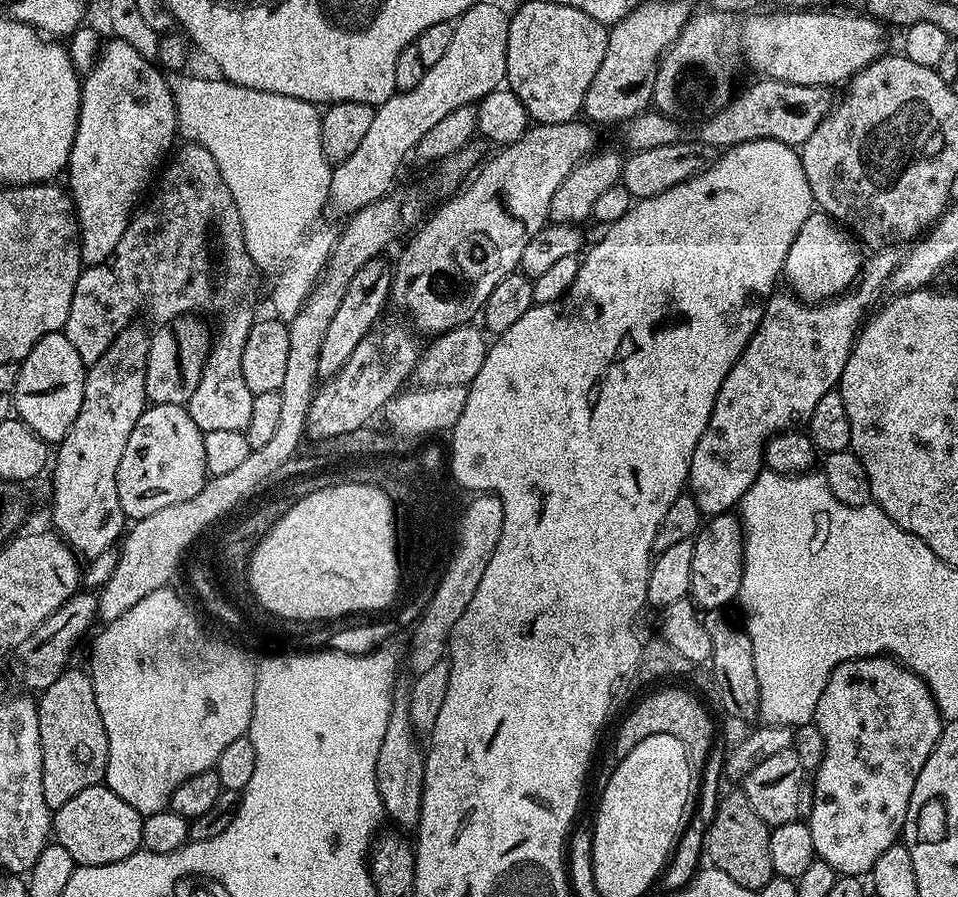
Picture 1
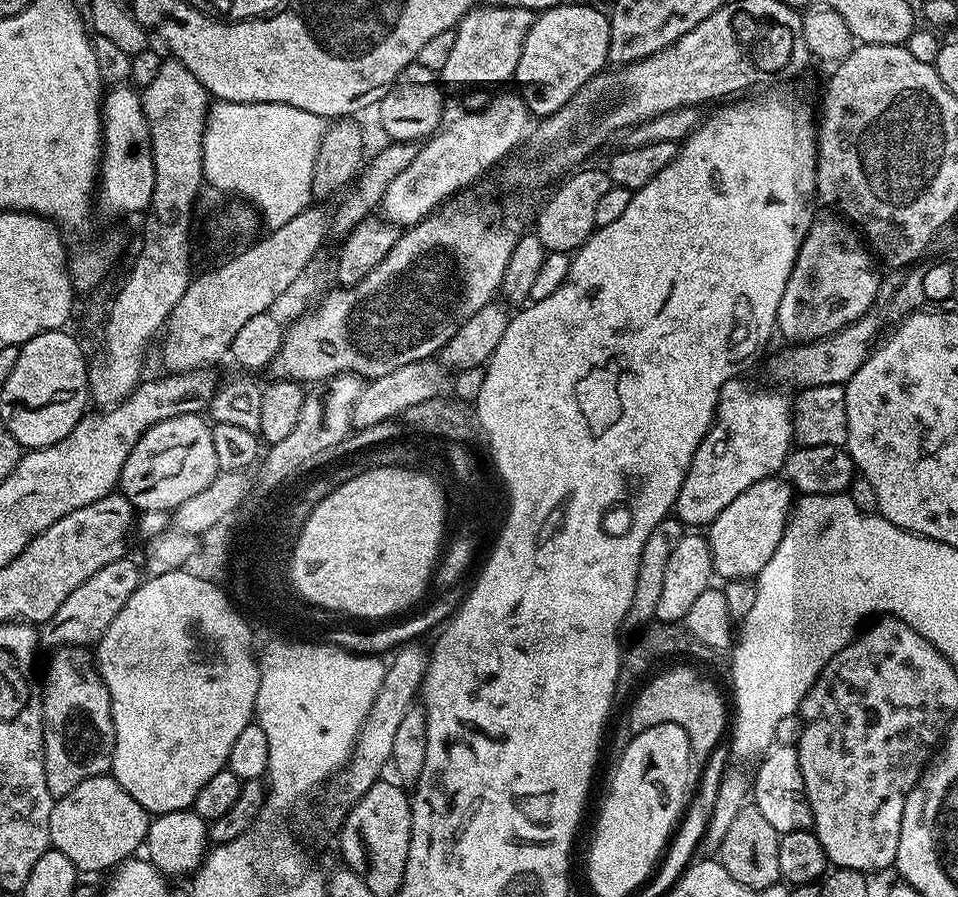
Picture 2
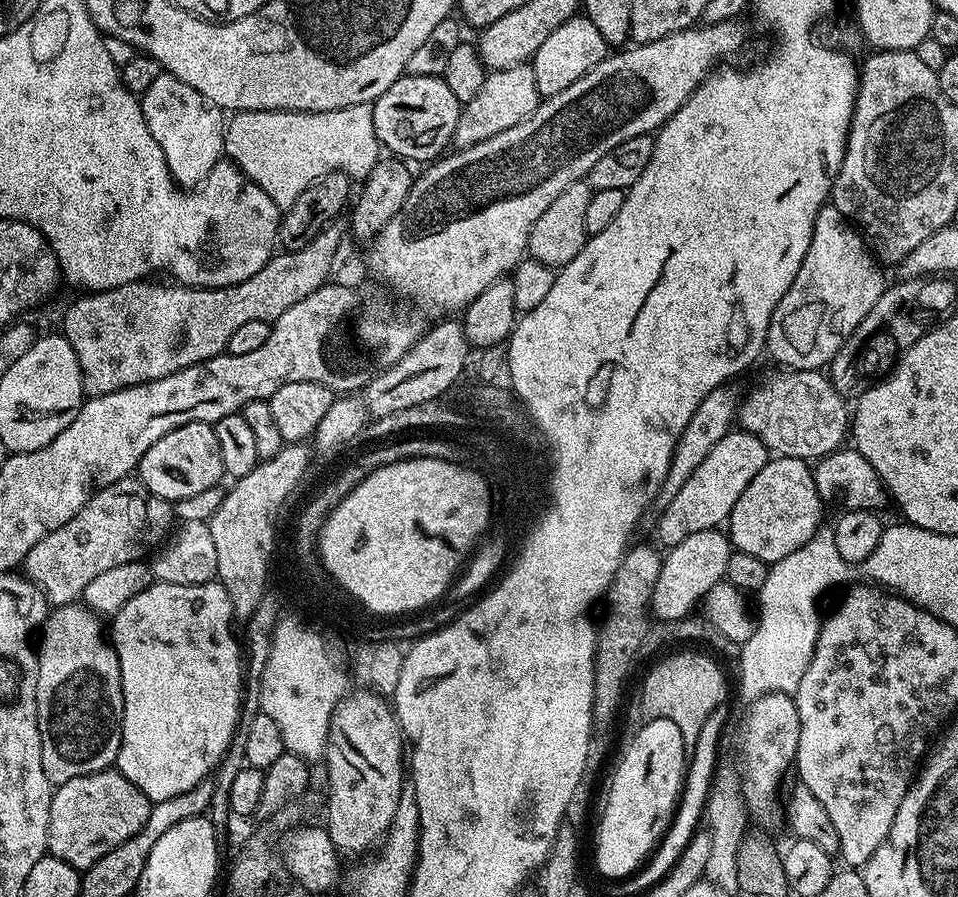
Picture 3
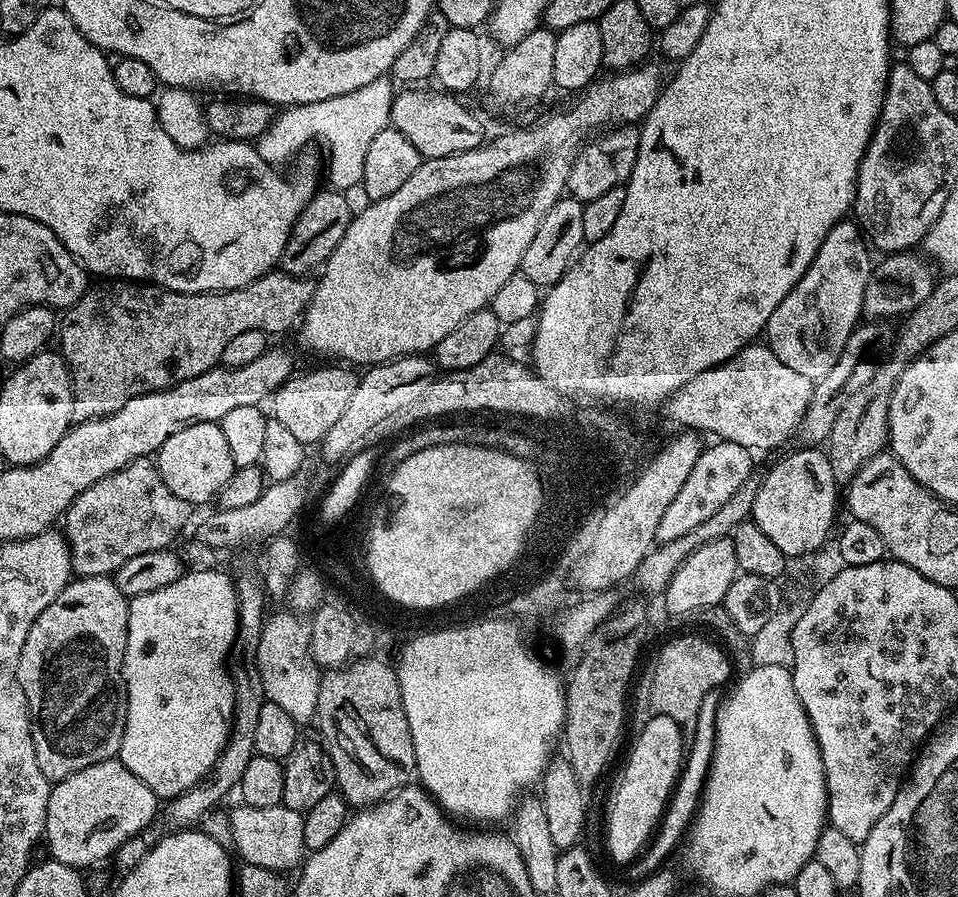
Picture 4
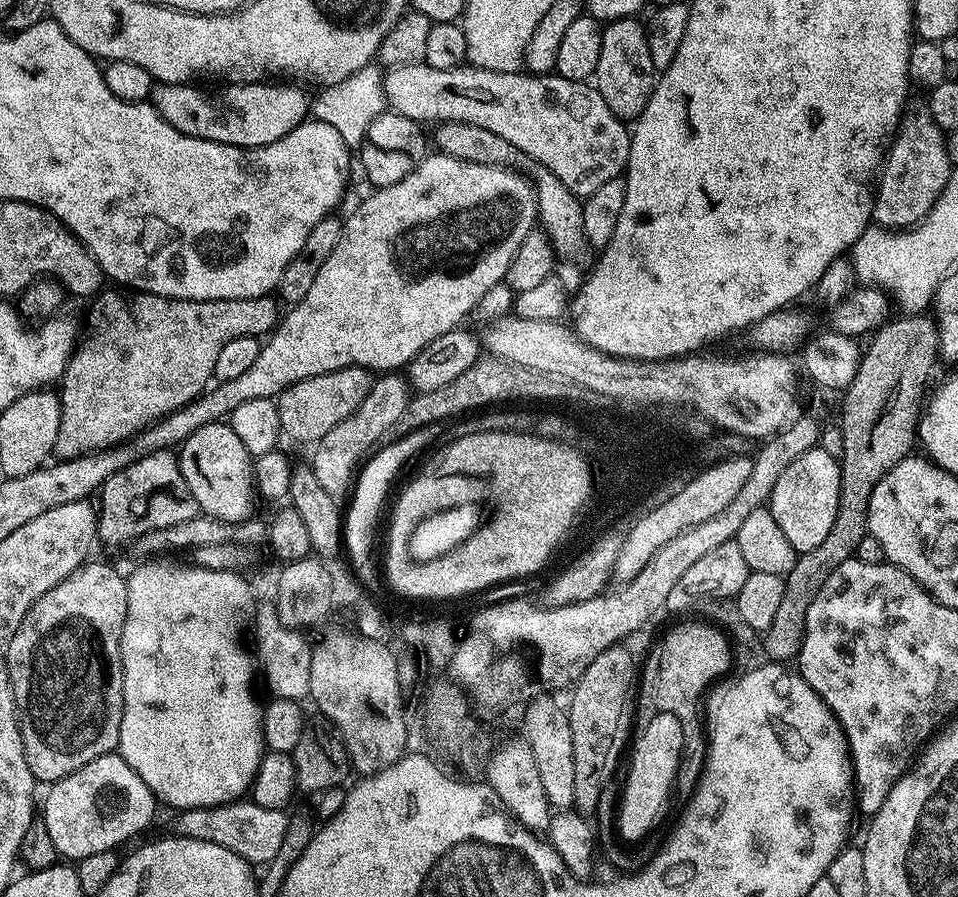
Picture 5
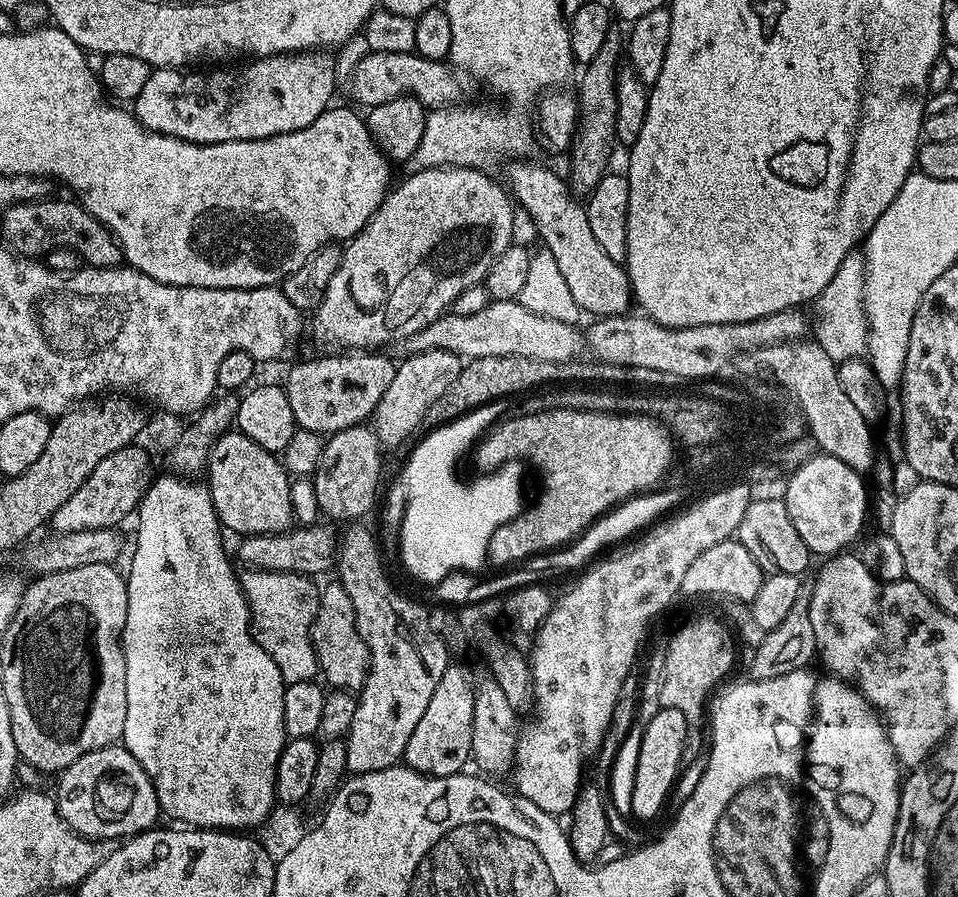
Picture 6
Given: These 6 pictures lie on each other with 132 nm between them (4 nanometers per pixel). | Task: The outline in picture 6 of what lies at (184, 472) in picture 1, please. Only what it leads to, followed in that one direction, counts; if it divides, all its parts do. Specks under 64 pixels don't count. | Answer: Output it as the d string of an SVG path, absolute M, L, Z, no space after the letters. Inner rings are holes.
M229 430L212 447L206 461L206 483L221 525L241 537L287 532L293 527L290 488L292 480L277 453L262 450L246 434Z

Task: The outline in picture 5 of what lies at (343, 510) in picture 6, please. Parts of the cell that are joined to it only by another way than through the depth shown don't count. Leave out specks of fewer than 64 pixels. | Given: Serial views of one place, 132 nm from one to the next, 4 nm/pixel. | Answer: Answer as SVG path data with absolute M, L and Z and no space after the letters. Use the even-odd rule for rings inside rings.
M377 375L358 410L354 410L350 418L342 418L342 422L338 422L338 426L334 426L330 434L316 441L316 453L312 456L310 467L314 478L318 478L318 483L322 485L322 490L326 490L326 494L340 498L344 491L347 493L353 487L358 469L369 453L383 441L386 430L390 430L390 426L398 422L398 417L402 415L402 410L406 410L409 399L410 385L403 375Z

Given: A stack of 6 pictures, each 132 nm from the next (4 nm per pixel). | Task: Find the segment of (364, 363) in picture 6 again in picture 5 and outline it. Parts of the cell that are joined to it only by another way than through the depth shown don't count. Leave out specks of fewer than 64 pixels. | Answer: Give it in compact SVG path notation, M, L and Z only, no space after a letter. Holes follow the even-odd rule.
M343 368L334 370L330 374L318 374L314 378L306 378L294 382L280 393L276 400L276 409L280 419L280 430L285 437L292 440L301 440L308 446L315 445L317 440L322 439L342 418L350 418L354 410L366 398L370 390L374 376L366 368Z

